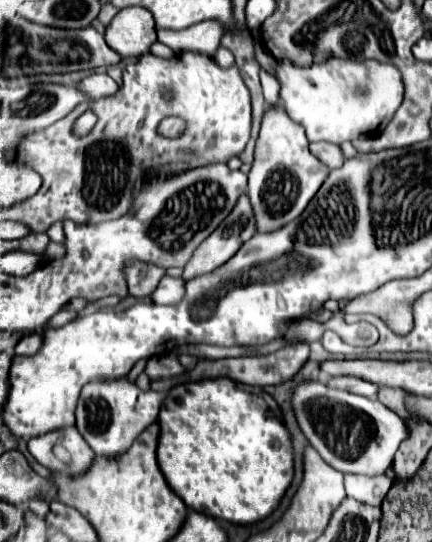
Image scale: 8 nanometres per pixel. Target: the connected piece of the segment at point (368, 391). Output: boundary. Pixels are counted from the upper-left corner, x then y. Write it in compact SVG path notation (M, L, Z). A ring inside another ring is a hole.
M335 376L335 378L329 378L327 384L329 386L341 386L343 390L347 390L351 394L365 396L365 398L375 398L377 392L379 392L379 386L377 384L365 382L365 380L355 378L355 376Z

